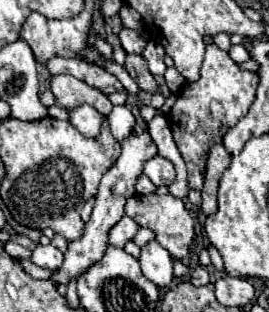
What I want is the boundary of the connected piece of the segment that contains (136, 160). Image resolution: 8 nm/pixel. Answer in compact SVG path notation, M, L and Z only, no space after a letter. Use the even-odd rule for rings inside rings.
M134 133L128 139L122 141L122 155L118 157L118 161L108 169L108 173L102 177L100 187L98 187L98 195L96 195L96 203L94 203L94 211L90 221L84 227L84 235L76 241L68 243L68 251L64 253L64 263L62 267L54 273L52 281L54 283L68 283L72 277L78 277L80 273L84 273L84 269L88 269L90 265L94 265L96 261L102 259L106 247L108 247L108 233L110 229L124 217L124 203L128 197L134 197L134 185L136 185L136 177L143 172L143 166L150 157L154 157L156 145L150 139L150 135L144 133Z

